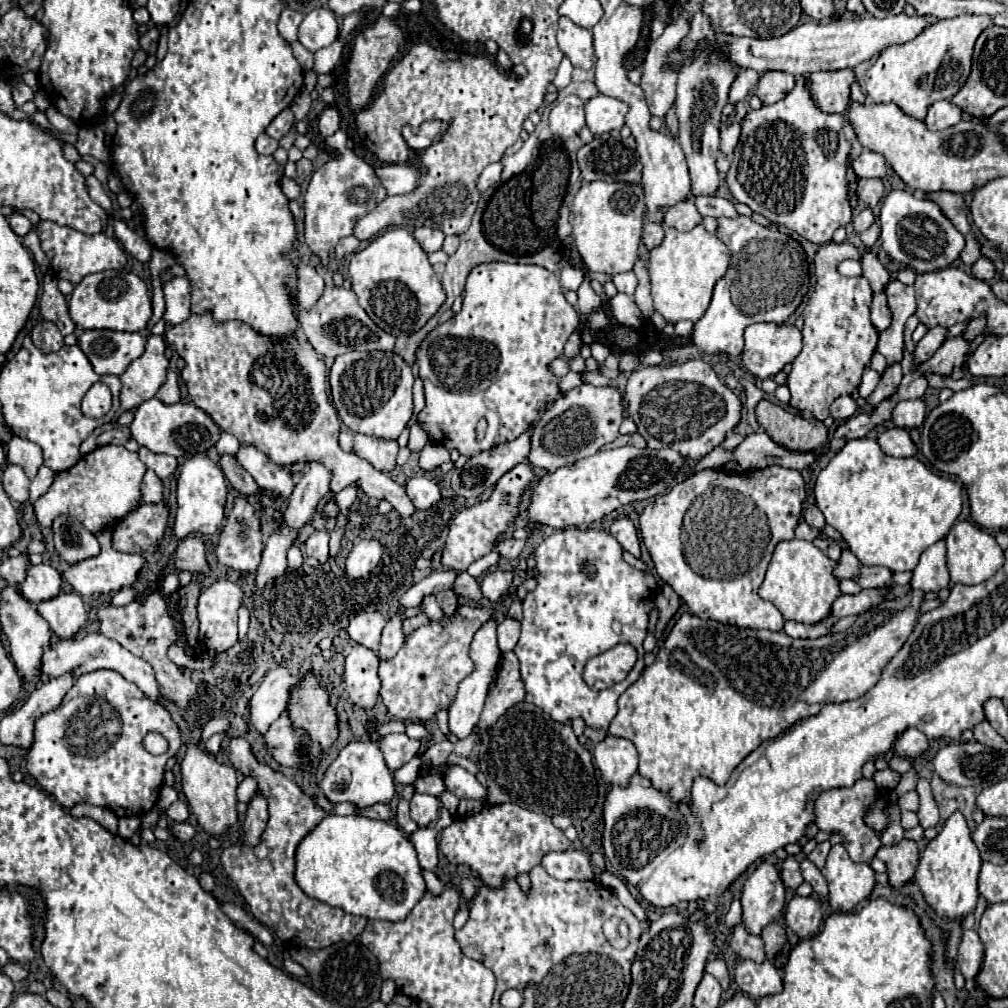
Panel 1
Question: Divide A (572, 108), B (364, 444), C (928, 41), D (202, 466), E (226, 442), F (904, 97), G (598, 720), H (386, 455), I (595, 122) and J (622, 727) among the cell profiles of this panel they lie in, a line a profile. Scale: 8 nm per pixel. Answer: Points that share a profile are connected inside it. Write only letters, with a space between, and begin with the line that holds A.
A
B H
C F
D
E
G
I
J

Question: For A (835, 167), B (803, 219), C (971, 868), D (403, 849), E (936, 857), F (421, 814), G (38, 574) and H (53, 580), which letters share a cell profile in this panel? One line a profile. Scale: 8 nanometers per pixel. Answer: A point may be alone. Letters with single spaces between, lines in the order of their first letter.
A B
C E
D
F
G H

